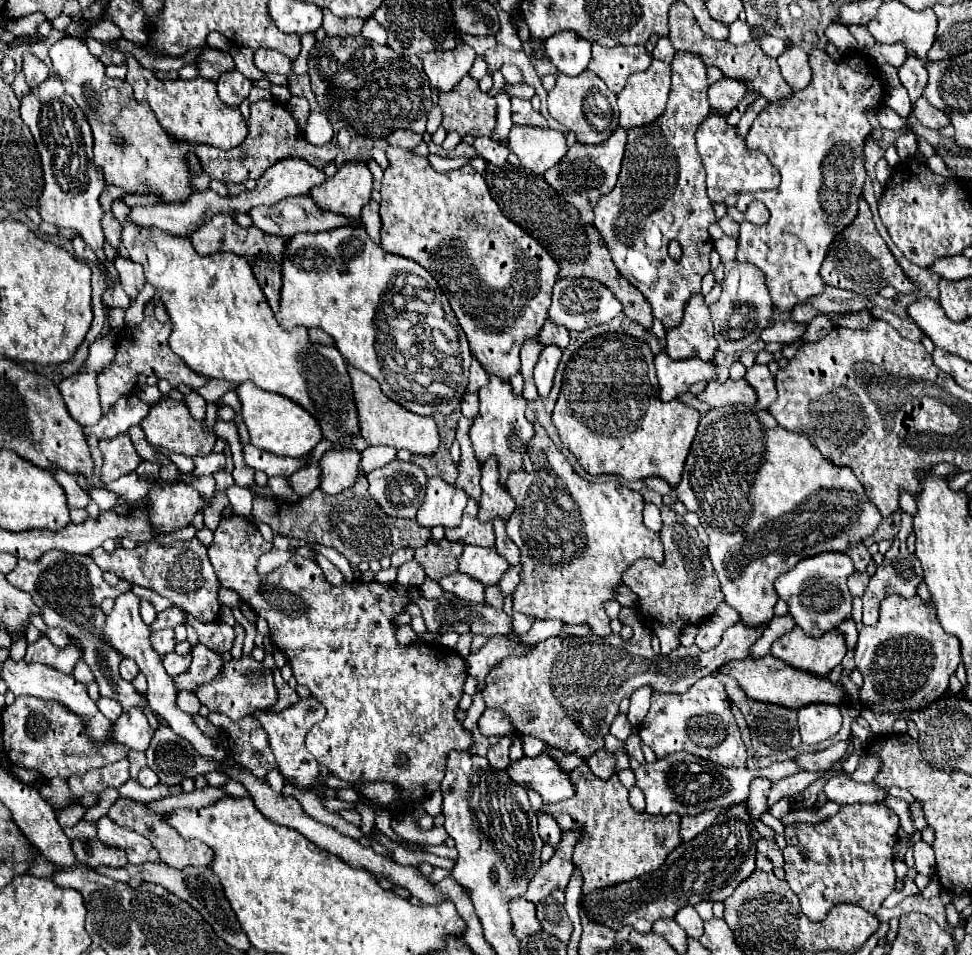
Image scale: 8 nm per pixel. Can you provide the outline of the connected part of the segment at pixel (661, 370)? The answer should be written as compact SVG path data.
M659 353L655 355L655 369L663 401L677 399L679 395L687 393L693 383L709 383L717 377L717 367L699 357L675 361L667 353Z

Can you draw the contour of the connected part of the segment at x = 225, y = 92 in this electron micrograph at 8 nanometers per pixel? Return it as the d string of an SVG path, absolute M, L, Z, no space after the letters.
M237 69L233 71L225 71L219 77L217 83L217 91L219 91L219 99L231 107L239 107L241 101L249 95L253 87L253 81L249 81L245 75L241 75Z

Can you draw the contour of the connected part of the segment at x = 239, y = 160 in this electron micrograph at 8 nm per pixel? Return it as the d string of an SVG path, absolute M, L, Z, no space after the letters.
M271 97L271 101L261 99L261 101L251 103L251 115L247 119L247 127L249 127L247 139L243 141L243 145L235 147L233 151L219 151L217 147L211 147L211 145L195 147L195 155L199 157L203 171L211 179L217 179L221 183L243 183L247 179L259 179L259 175L263 175L263 171L267 167L271 167L273 163L277 163L283 157L291 157L291 155L301 157L309 163L315 163L317 169L323 169L337 155L335 143L327 143L323 147L311 145L299 133L297 119L289 111L289 107L285 103L279 103L275 97Z

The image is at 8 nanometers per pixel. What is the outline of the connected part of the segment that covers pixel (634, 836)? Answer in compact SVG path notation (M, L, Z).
M587 765L571 771L569 775L577 787L577 793L561 803L545 803L541 807L541 813L551 813L561 825L561 831L569 831L573 827L583 829L583 837L573 851L573 863L583 873L585 893L599 889L589 887L589 883L609 887L651 873L663 865L667 855L677 845L681 845L681 817L675 813L655 817L645 811L635 811L629 803L629 791L621 785L617 775L613 775L611 779L599 779L591 775L591 769Z

